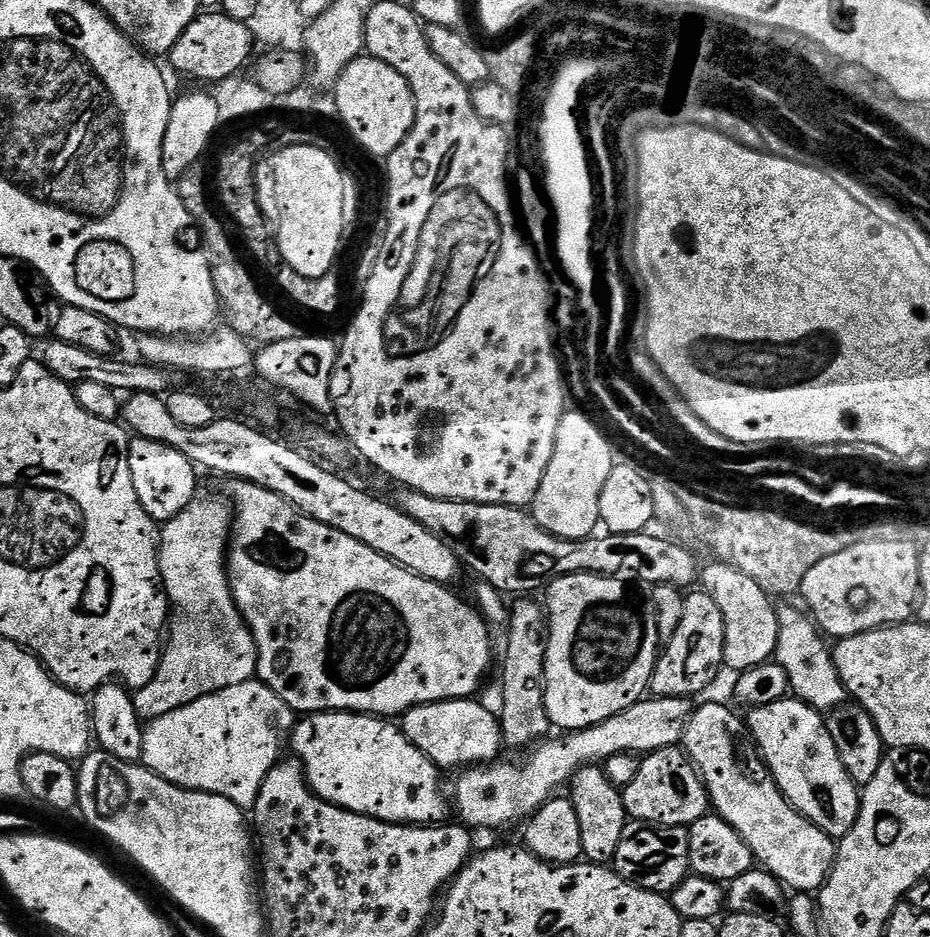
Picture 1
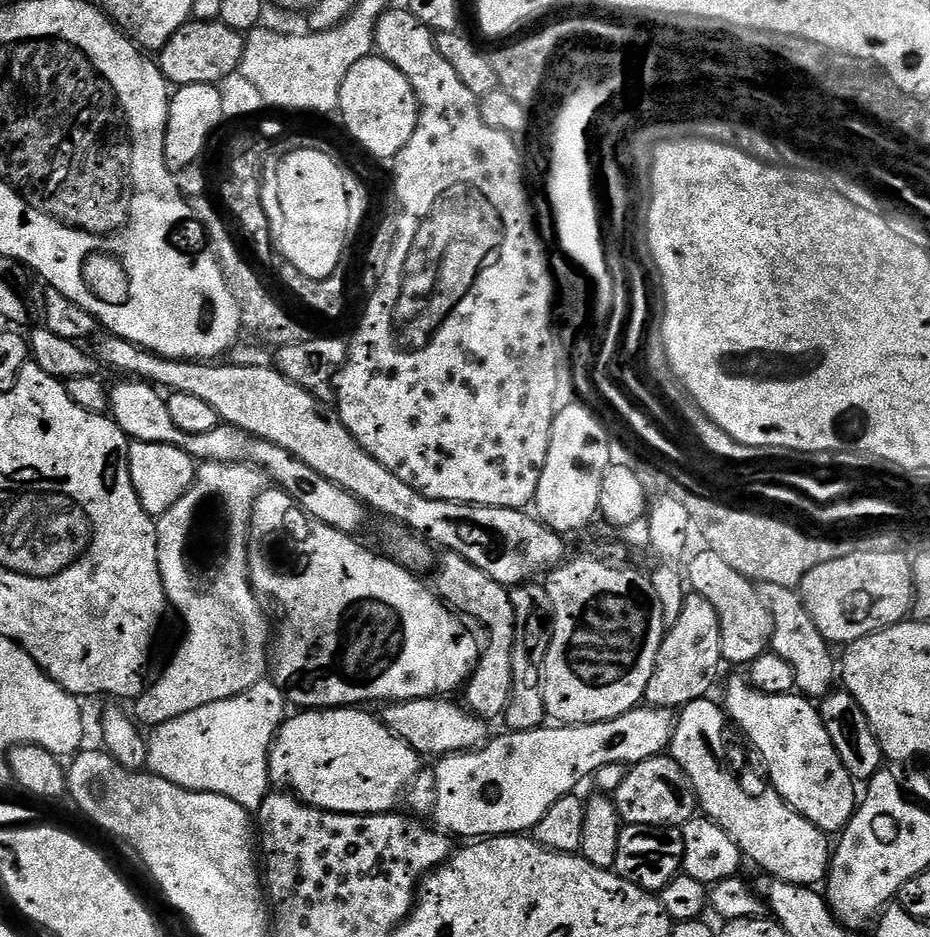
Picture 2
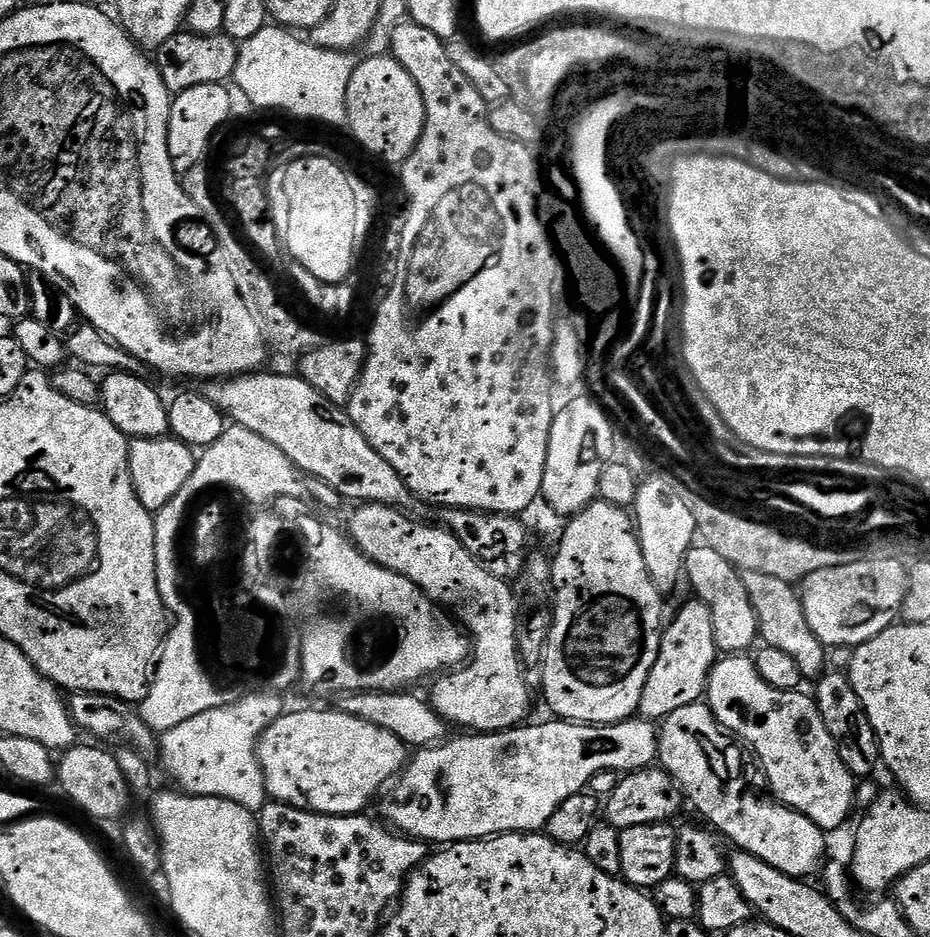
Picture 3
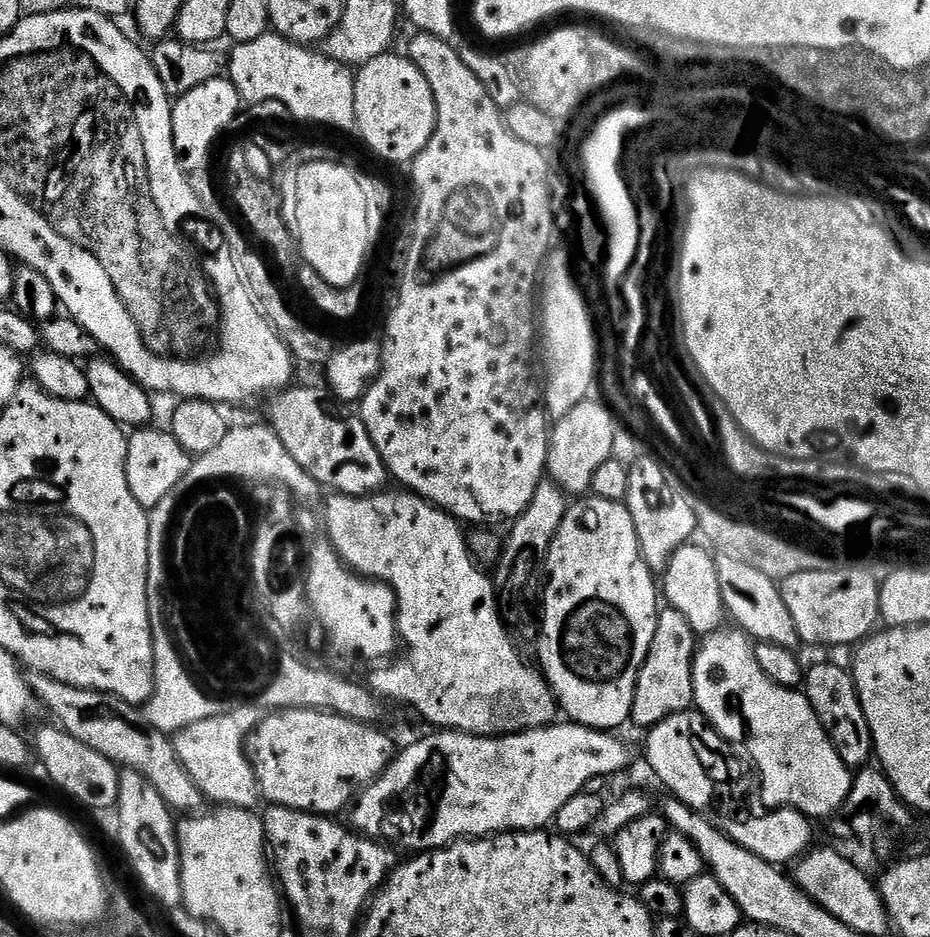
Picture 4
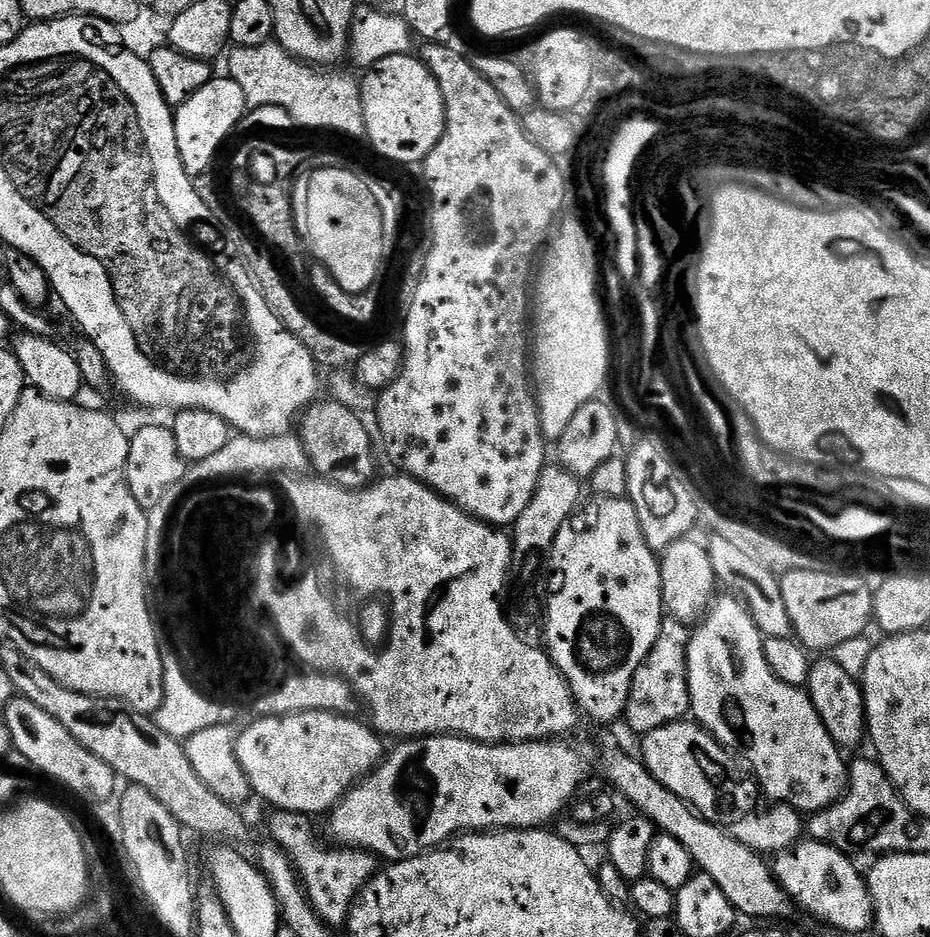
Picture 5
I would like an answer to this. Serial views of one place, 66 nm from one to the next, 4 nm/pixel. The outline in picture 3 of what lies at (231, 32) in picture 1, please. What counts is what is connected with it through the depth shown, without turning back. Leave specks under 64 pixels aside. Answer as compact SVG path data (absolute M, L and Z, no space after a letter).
M181 30L166 38L166 42L162 42L162 46L155 49L154 63L169 93L179 94L194 86L231 81L235 74L235 63L238 62L239 48L239 43L223 32L203 36L191 30Z

